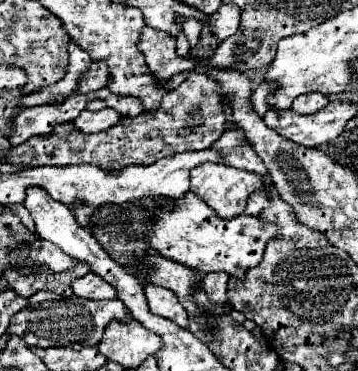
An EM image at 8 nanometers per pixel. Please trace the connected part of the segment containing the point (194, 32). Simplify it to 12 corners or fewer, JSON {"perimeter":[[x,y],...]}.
{"perimeter":[[197,19],[183,23],[187,39],[195,41],[201,35],[201,23]]}

